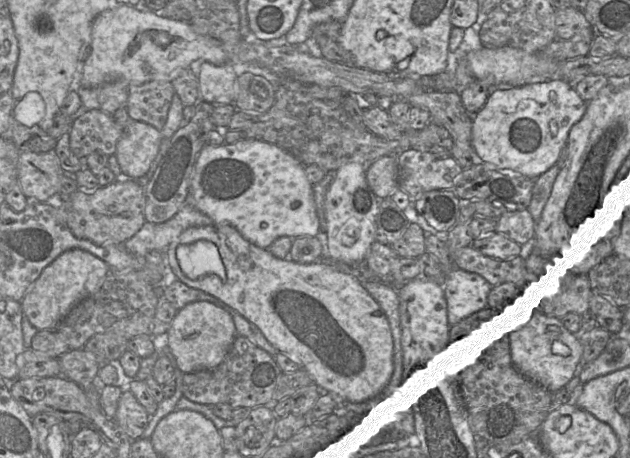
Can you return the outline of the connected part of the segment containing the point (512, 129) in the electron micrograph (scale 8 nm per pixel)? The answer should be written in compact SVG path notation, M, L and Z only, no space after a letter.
M560 78L507 90L493 90L488 95L485 105L472 118L471 145L483 163L535 180L564 161L564 150L570 140L571 128L583 122L590 110L591 106L579 97L573 87Z

